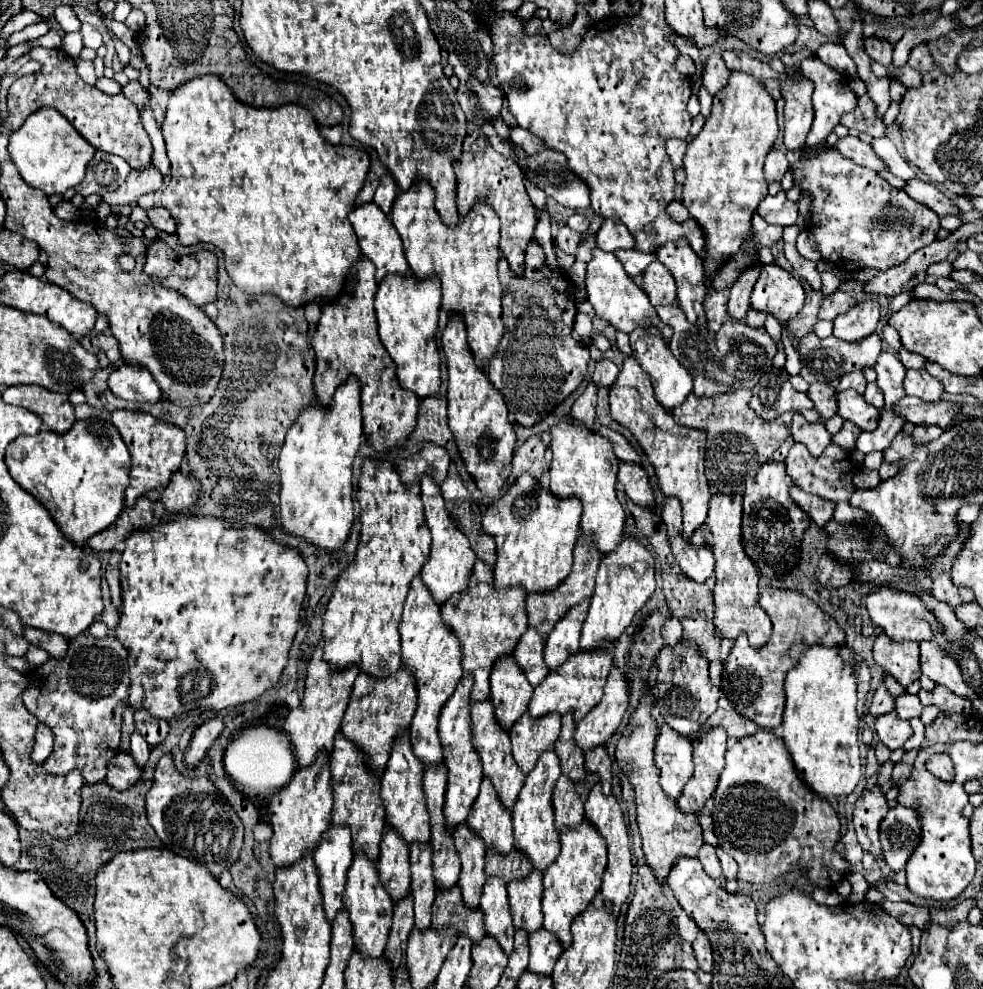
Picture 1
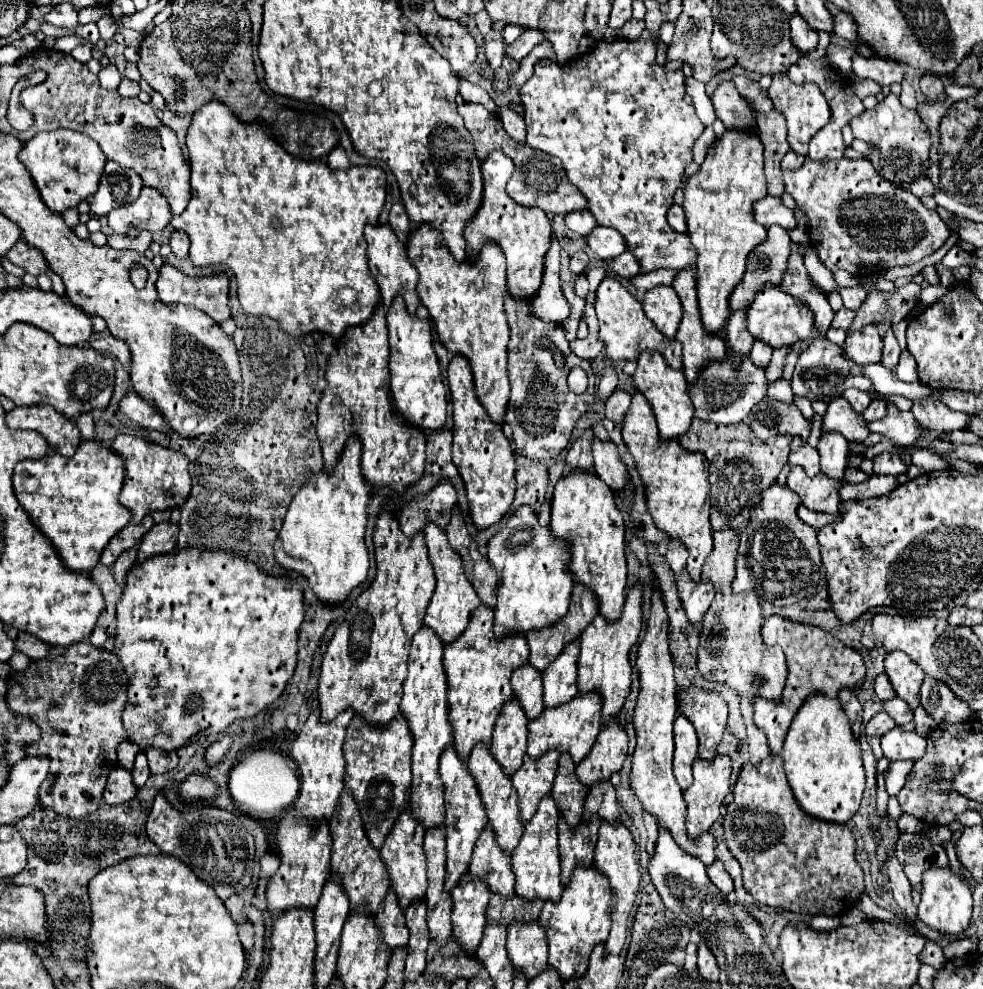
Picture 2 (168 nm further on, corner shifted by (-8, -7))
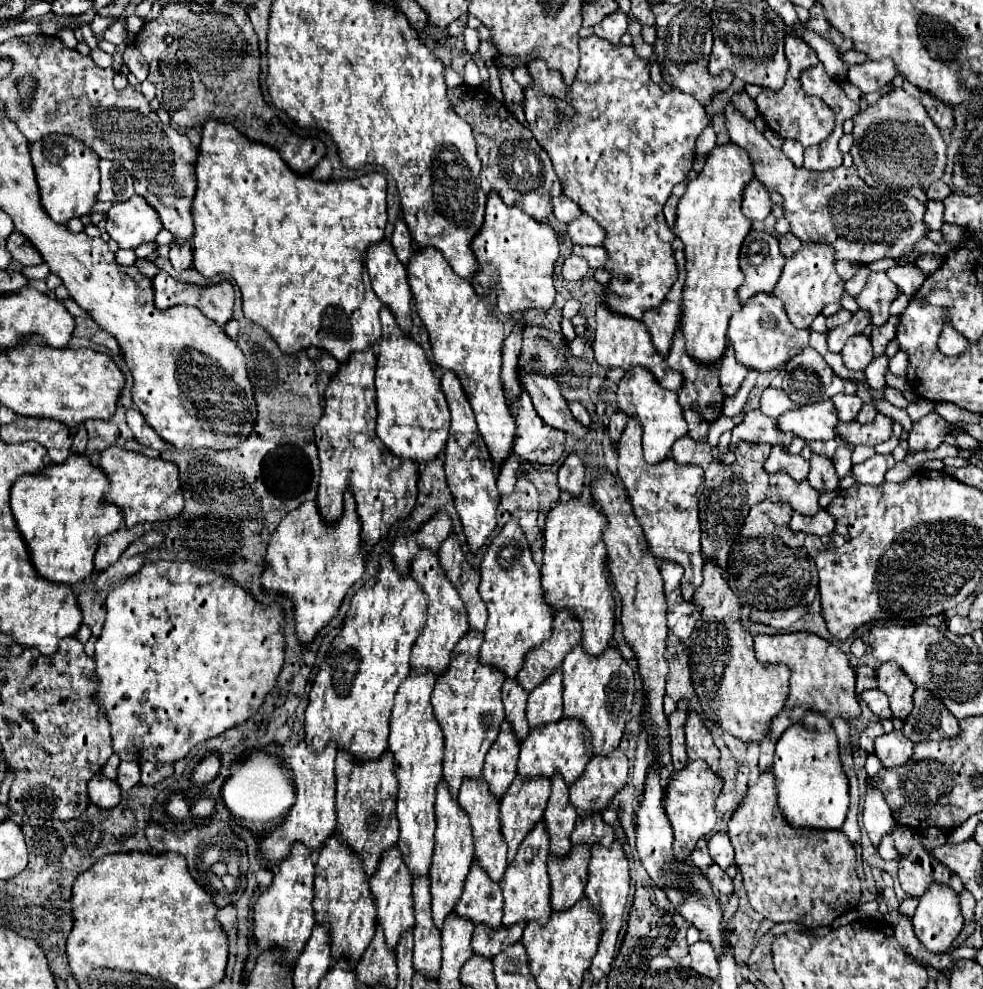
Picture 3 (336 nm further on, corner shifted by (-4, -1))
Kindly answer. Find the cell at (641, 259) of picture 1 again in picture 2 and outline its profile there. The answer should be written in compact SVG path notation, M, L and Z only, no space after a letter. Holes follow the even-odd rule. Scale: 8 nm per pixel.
M624 251L622 255L618 255L610 261L610 273L618 275L618 277L624 277L624 279L630 279L630 277L638 275L638 269L640 267L638 267L634 255L628 253L628 251Z

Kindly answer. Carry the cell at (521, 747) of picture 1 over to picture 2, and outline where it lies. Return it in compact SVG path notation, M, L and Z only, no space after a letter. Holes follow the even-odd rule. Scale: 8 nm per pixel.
M548 751L544 757L530 759L526 755L522 767L512 775L512 785L518 793L520 817L522 825L532 819L540 799L544 799L554 783L554 775L558 769L558 751Z

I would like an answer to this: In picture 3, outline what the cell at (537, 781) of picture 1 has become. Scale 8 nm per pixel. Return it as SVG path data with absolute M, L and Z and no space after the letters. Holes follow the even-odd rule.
M544 819L524 837L524 841L518 847L518 853L514 861L508 865L500 887L504 893L504 925L514 925L514 923L528 923L536 921L540 925L546 925L548 917L552 915L552 905L550 905L550 877L548 877L548 859L550 853L550 837Z

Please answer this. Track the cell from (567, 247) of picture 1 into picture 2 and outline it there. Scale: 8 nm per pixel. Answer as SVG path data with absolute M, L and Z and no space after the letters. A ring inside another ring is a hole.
M578 251L576 255L572 255L572 259L570 259L570 271L574 273L574 275L580 275L580 273L584 273L584 269L586 269L586 265L588 265L588 255L584 253L584 251Z

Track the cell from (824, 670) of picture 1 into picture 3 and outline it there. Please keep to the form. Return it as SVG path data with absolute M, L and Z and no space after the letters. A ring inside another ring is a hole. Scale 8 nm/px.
M808 711L802 723L782 733L776 745L774 765L778 805L794 827L838 829L848 813L848 777L840 761L840 745L832 723L820 711Z

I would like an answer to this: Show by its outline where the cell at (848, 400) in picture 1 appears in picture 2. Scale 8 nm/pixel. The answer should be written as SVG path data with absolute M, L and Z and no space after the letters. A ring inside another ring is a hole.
M838 397L828 403L828 409L822 417L822 431L824 433L840 433L846 441L862 441L870 433L866 429L866 421L862 415L852 411L846 399Z

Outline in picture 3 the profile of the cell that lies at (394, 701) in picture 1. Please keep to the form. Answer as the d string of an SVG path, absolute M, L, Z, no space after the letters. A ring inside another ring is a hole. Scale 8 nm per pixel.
M338 749L336 755L336 811L338 837L346 841L364 861L368 877L376 871L382 851L398 841L400 827L396 817L398 777L394 773L394 755L386 749L378 759L352 757L348 749Z

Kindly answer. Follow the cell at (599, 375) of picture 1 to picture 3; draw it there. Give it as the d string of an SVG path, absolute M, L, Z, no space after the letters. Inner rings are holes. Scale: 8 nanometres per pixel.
M616 409L616 411L608 417L608 431L610 431L610 439L612 439L612 441L618 441L618 439L620 439L626 421L628 421L628 417L626 417L626 413L620 411L620 409Z

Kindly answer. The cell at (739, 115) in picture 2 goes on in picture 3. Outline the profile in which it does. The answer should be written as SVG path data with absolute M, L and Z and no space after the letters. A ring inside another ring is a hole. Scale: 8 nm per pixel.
M730 101L724 103L722 115L730 141L750 153L756 179L760 179L770 191L782 193L786 219L792 225L792 233L804 245L830 245L836 259L868 265L884 257L906 259L912 255L914 243L928 237L930 227L924 221L926 205L918 199L868 187L860 179L856 165L840 165L830 171L810 171L804 167L796 169L796 165L792 165L792 161L788 161L780 149L774 149L768 143L754 121L748 121Z

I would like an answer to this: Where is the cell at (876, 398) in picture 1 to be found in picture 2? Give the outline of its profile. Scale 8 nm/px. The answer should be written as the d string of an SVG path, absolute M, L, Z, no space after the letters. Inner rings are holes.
M874 397L868 409L862 413L866 421L876 421L876 419L882 419L884 415L886 415L886 403L882 401L882 397Z

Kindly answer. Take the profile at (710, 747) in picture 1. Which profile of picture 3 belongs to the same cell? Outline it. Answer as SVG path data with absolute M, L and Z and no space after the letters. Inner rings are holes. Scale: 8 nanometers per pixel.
M690 761L682 771L672 775L666 787L666 815L674 829L676 859L686 859L700 837L706 837L716 825L714 801L724 787L722 777L706 765L706 761Z

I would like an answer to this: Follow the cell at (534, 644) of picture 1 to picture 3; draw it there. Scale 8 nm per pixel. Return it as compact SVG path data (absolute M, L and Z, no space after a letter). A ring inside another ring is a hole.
M506 679L502 685L502 701L506 707L506 719L512 723L518 739L524 739L530 731L530 725L526 719L528 691L524 691L524 687L520 687L516 679Z

